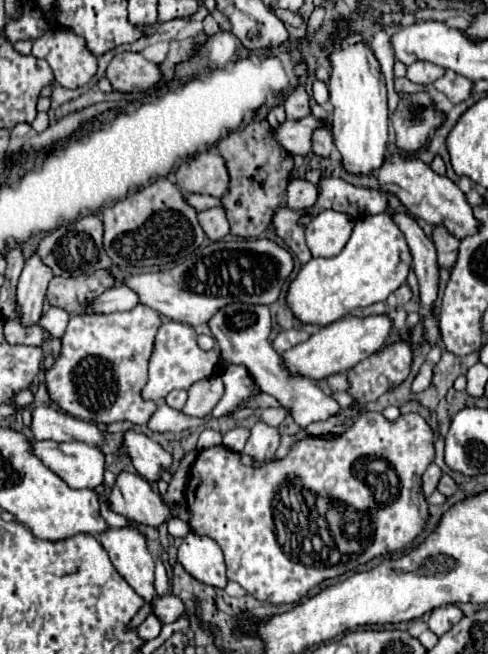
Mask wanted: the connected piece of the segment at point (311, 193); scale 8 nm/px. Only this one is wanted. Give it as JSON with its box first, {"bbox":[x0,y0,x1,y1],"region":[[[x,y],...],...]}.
{"bbox":[286,180,318,210],"region":[[[290,180],[288,184],[288,194],[286,194],[286,204],[292,210],[306,210],[316,204],[318,198],[318,188],[310,184],[308,180]]]}

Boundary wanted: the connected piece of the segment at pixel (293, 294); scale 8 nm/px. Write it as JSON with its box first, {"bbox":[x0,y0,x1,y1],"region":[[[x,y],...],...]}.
{"bbox":[288,212,410,326],"region":[[[382,212],[376,216],[364,216],[356,222],[348,244],[338,256],[312,258],[302,266],[288,288],[288,306],[302,322],[326,326],[358,306],[386,302],[386,298],[406,282],[410,268],[410,248],[392,220],[392,214]]]}

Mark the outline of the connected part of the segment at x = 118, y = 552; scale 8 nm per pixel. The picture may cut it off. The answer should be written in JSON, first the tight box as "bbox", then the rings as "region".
{"bbox":[100,528,154,626],"region":[[[110,528],[104,534],[100,534],[100,544],[108,552],[114,568],[122,574],[122,578],[136,590],[138,596],[144,598],[144,608],[132,620],[132,626],[138,626],[152,612],[152,600],[154,600],[154,558],[146,548],[146,538],[134,528],[120,528],[120,530]]]}

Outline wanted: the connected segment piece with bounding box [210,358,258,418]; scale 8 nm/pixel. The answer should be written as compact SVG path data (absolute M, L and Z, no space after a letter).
M220 358L218 372L224 380L226 392L224 392L222 400L216 404L216 408L212 410L210 418L220 418L226 414L232 414L242 402L246 402L248 398L258 394L258 386L244 366L238 366L238 364L228 362L226 358Z

